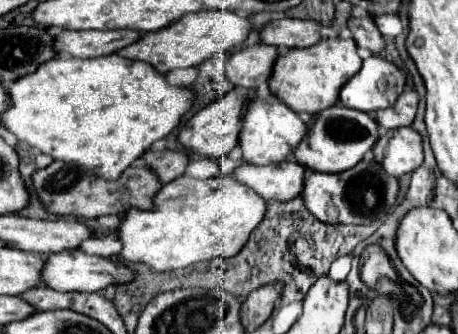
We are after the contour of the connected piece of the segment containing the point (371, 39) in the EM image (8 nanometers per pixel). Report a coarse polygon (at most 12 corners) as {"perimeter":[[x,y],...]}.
{"perimeter":[[350,16],[348,30],[360,48],[380,52],[382,34],[370,16]]}

